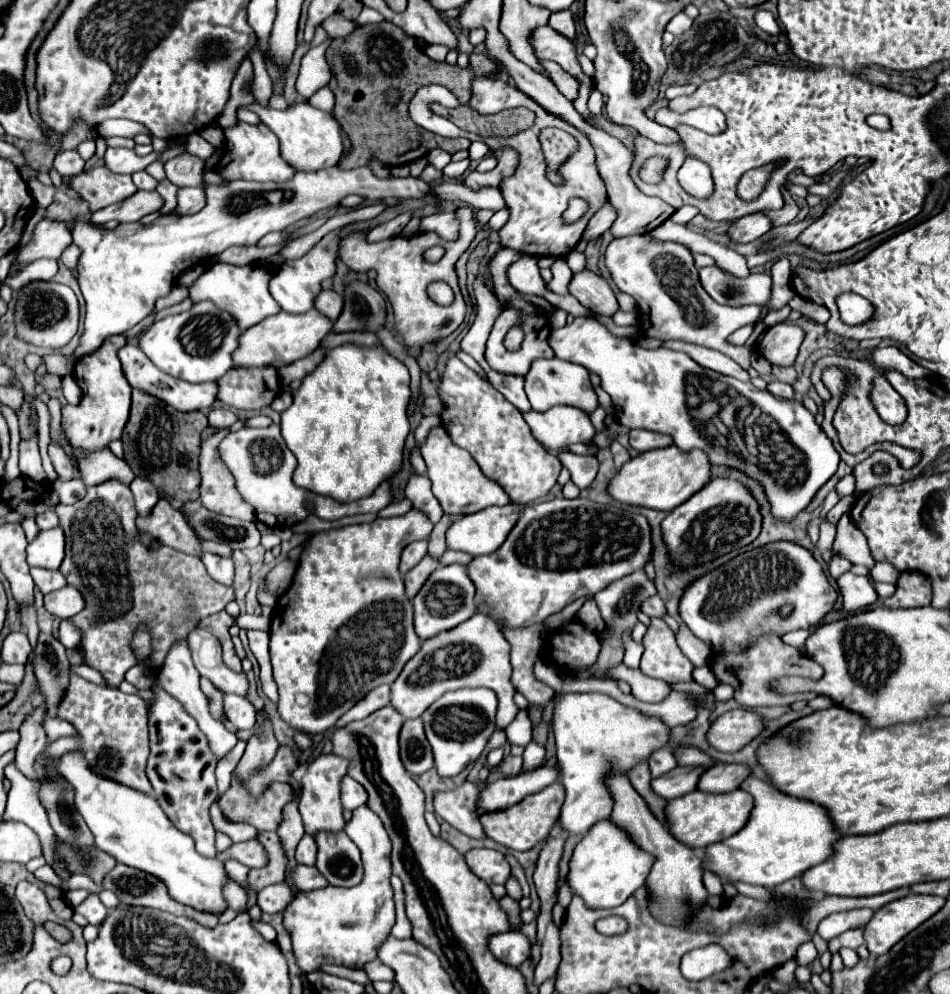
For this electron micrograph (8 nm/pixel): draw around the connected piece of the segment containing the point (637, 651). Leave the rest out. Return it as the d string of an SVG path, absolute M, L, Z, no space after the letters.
M628 636L628 648L626 648L626 654L624 654L624 664L626 664L628 668L638 668L642 650L644 650L644 646L642 646L642 644L636 644L636 642L632 640L632 636Z

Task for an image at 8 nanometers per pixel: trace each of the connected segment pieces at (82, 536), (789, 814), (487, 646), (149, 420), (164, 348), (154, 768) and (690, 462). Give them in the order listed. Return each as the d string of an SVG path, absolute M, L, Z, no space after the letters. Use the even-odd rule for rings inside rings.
M110 480L108 484L100 484L100 486L96 486L96 488L88 488L88 494L86 494L80 502L76 502L76 504L72 504L72 506L62 506L62 504L58 504L58 506L56 506L56 514L58 514L60 524L62 524L62 528L64 528L64 534L66 534L66 558L64 558L62 566L60 566L60 572L66 576L68 586L74 586L76 590L80 590L80 594L82 594L82 598L84 598L84 610L82 610L80 614L76 614L74 618L70 618L70 620L72 620L74 626L80 628L80 632L82 632L82 644L84 644L84 650L86 650L86 660L92 662L92 668L100 670L102 676L104 676L112 686L120 686L120 682L124 680L124 674L126 674L132 666L138 666L138 664L140 664L140 660L136 660L136 658L138 658L136 652L132 650L132 640L134 640L134 634L136 634L138 624L146 624L146 626L148 626L148 634L150 634L150 638L152 638L152 654L146 658L146 664L152 666L152 668L158 668L158 666L162 666L162 662L164 662L166 654L170 652L170 648L172 648L176 642L184 640L194 629L199 619L206 618L206 616L210 616L210 614L214 614L214 612L224 610L224 606L226 606L230 600L234 600L234 590L216 584L216 582L206 574L206 568L204 568L204 564L202 564L200 558L188 556L188 554L184 554L184 552L176 552L174 548L168 548L168 546L162 546L160 550L148 550L148 548L144 548L144 546L140 544L140 540L138 540L138 528L136 528L136 524L134 524L134 520L136 520L136 510L134 510L132 492L130 492L128 486L124 486L124 484L116 482L116 480Z
M750 774L740 784L740 790L748 792L754 798L750 818L734 836L704 848L702 870L710 870L728 884L746 882L774 888L824 862L832 854L832 844L840 836L836 834L824 808L806 800L784 796L770 784L758 780L754 774Z
M476 612L470 620L458 624L448 632L440 632L422 642L420 652L404 666L396 682L392 684L392 700L390 704L402 712L404 718L420 718L422 712L436 702L444 692L458 688L476 688L486 686L492 688L498 696L498 728L506 728L520 708L514 702L514 686L510 682L512 666L510 666L510 644L504 638L502 630L488 620L488 616L480 616Z
M132 390L130 420L122 432L124 460L136 476L150 480L166 500L196 500L198 498L198 454L202 434L202 412L176 412L168 404L144 396L140 390ZM182 420L182 436L180 436Z
M194 304L190 310L166 316L154 322L140 336L140 350L162 372L186 382L216 382L232 368L232 352L236 350L240 328L226 312L212 308L212 304Z
M152 688L156 700L150 704L152 710L148 714L148 728L150 728L150 758L146 776L154 788L154 798L168 814L170 822L182 830L184 834L192 836L196 850L206 858L216 858L214 848L214 826L210 820L210 804L218 798L214 768L216 756L208 748L206 736L196 726L196 720L166 692Z
M676 446L664 450L648 450L628 460L618 474L608 482L608 496L620 504L652 508L652 510L674 510L680 502L686 502L710 480L710 464L704 452L680 452Z

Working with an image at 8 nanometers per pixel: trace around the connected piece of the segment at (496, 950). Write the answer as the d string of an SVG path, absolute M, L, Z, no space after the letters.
M508 930L488 936L488 950L504 964L520 966L530 956L530 942L522 932Z

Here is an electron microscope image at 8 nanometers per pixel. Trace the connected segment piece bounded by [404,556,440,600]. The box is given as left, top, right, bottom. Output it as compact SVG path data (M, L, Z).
M426 556L420 564L416 564L406 576L404 576L404 586L406 586L406 596L412 600L418 594L418 588L424 584L424 580L440 566L440 562L432 556Z

